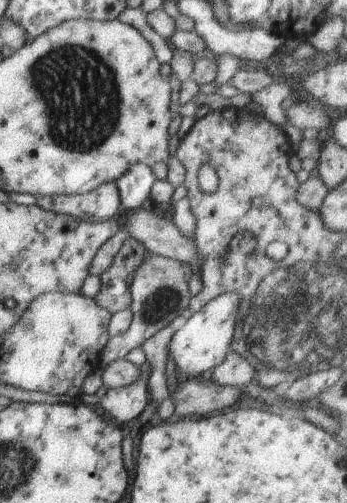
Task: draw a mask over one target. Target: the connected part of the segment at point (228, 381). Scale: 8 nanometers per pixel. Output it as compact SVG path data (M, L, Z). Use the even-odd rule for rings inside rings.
M229 351L225 361L215 366L211 379L222 386L244 387L249 385L255 373L253 364L249 363L247 358L237 355L237 352Z

